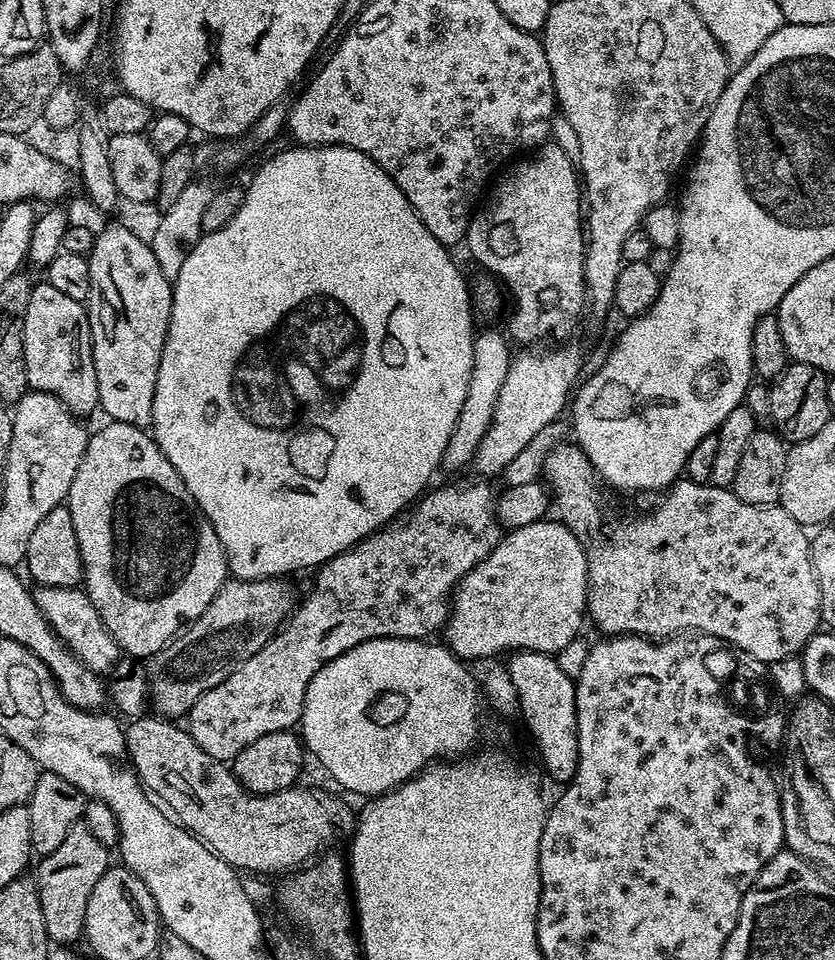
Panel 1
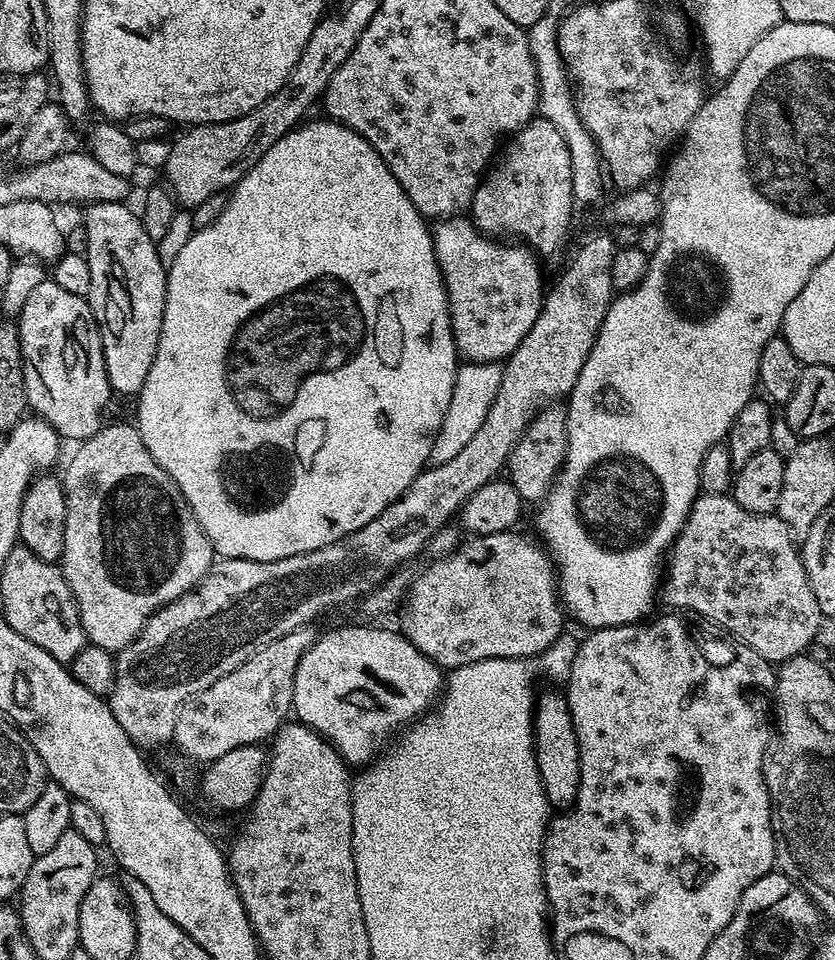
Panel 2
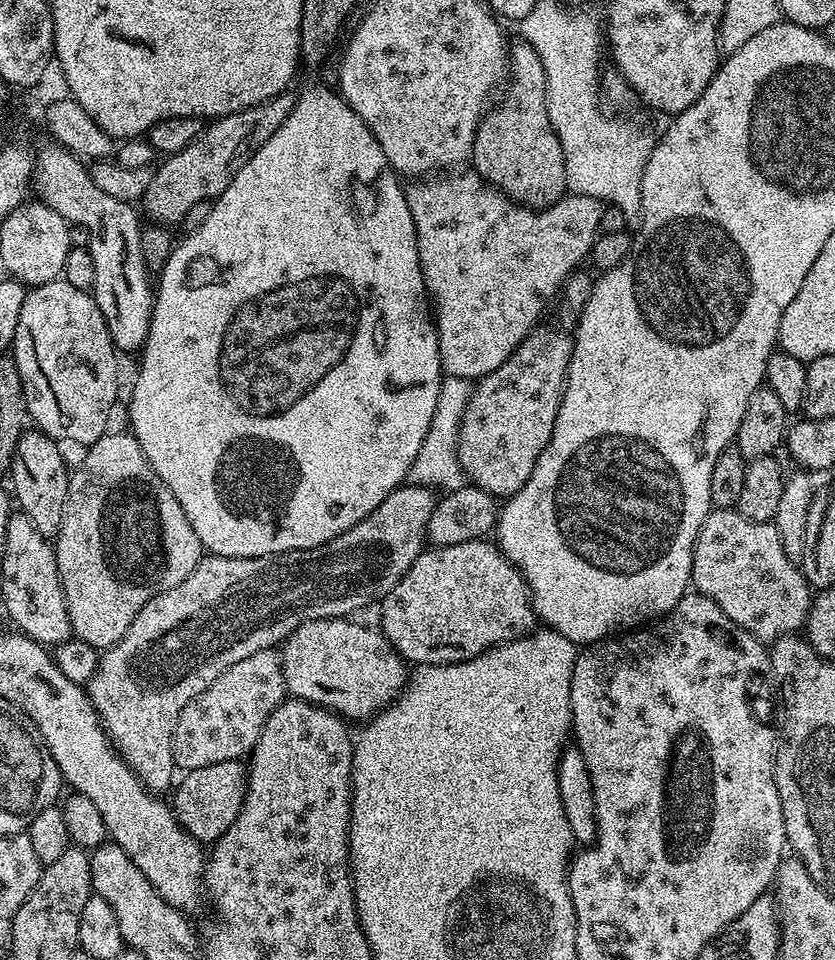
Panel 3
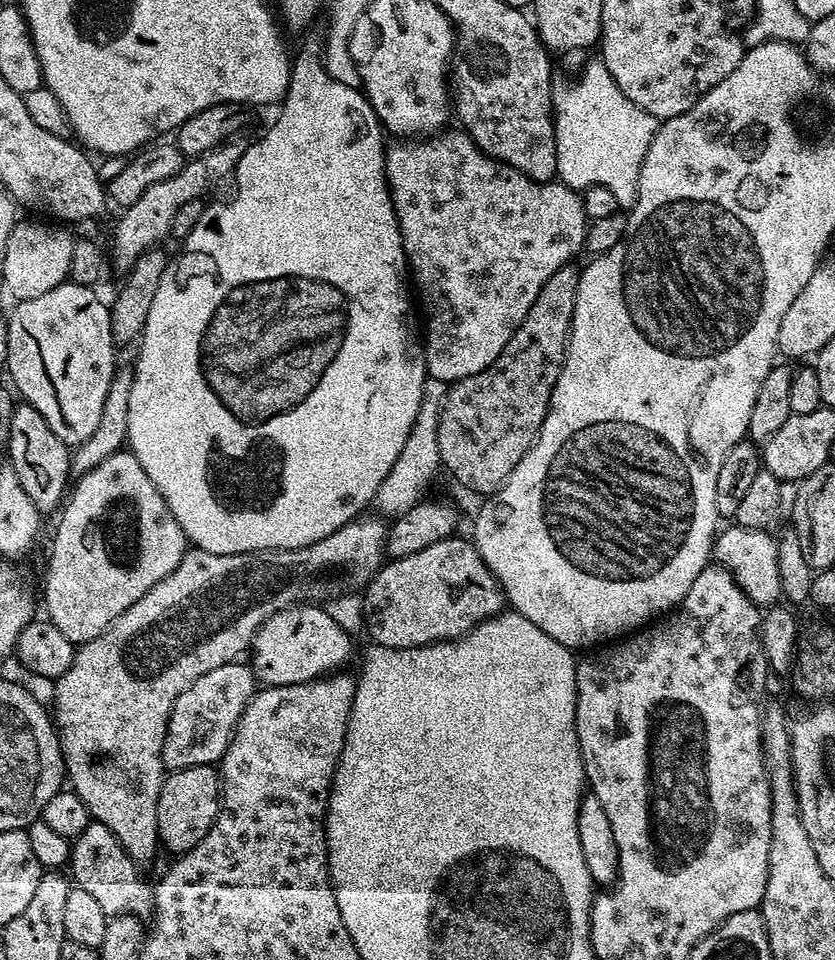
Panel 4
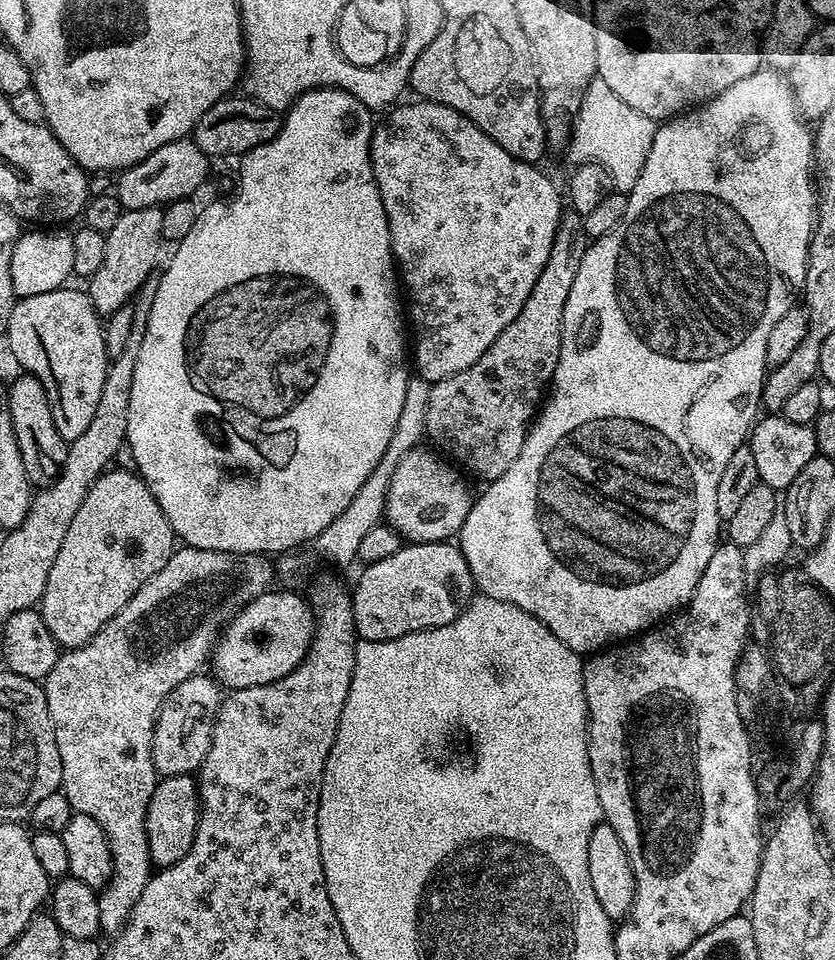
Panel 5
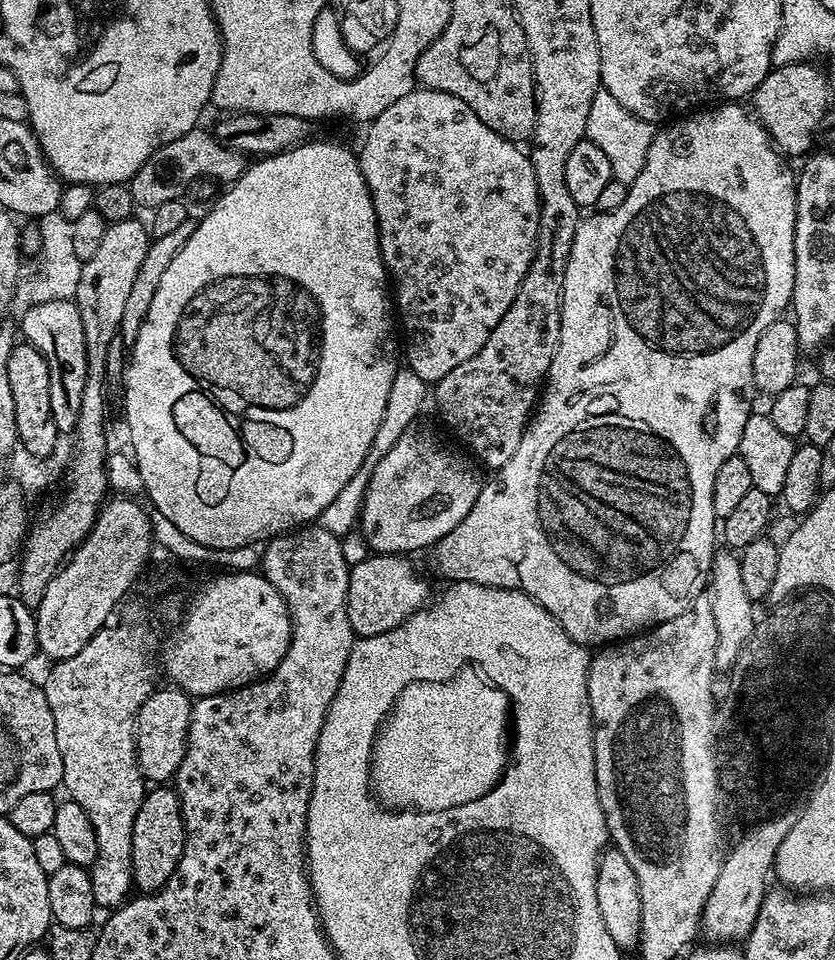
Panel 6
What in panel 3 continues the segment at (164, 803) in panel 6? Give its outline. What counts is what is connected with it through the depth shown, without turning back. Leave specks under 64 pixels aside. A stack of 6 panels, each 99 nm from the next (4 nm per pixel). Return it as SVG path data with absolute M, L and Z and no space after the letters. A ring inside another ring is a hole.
M240 760L189 768L179 777L171 793L170 807L186 834L194 837L201 846L211 846L218 838L222 838L222 834L226 834L226 830L230 830L234 818L238 818L238 810L242 810L245 787L246 768Z

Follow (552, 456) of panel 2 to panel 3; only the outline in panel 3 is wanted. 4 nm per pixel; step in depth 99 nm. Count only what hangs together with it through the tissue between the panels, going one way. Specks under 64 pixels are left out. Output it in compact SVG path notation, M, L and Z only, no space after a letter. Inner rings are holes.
M544 327L533 328L531 334L513 350L510 358L506 358L506 362L498 366L498 370L475 381L466 414L462 414L462 426L456 447L460 470L473 485L495 498L507 498L522 490L522 486L526 486L538 458L546 450L554 434L554 424L568 381L574 336L571 331L563 332L560 328Z

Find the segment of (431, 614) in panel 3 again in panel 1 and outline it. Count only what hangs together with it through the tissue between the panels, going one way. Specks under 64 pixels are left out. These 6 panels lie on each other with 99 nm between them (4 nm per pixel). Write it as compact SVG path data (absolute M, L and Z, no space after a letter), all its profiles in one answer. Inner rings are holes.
M543 518L530 522L529 525L518 526L517 528L505 531L503 535L501 535L500 541L494 546L494 550L490 550L490 554L486 554L486 558L479 560L476 565L456 583L456 591L453 592L450 597L448 622L442 629L443 643L453 654L465 662L484 660L487 656L498 655L499 652L504 652L503 654L511 654L513 652L547 652L549 654L557 654L563 648L572 648L573 645L575 645L574 642L576 635L580 632L580 627L586 624L588 585L588 553L585 552L584 544L581 540L578 539L559 518Z

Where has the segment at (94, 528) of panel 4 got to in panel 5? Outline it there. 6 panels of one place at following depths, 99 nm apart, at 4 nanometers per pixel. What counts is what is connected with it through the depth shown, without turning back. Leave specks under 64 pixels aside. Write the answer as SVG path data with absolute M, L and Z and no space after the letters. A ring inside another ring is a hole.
M113 467L103 472L90 486L82 506L78 506L78 514L74 514L74 522L70 522L70 530L66 530L66 538L62 538L62 546L54 558L54 566L50 566L50 578L46 578L46 590L38 605L40 616L46 622L46 630L54 634L56 643L61 649L80 648L98 630L102 630L115 618L118 610L134 598L134 594L147 580L154 578L174 551L174 533L166 514L162 514L162 506L150 494L146 482L135 471L123 472Z

